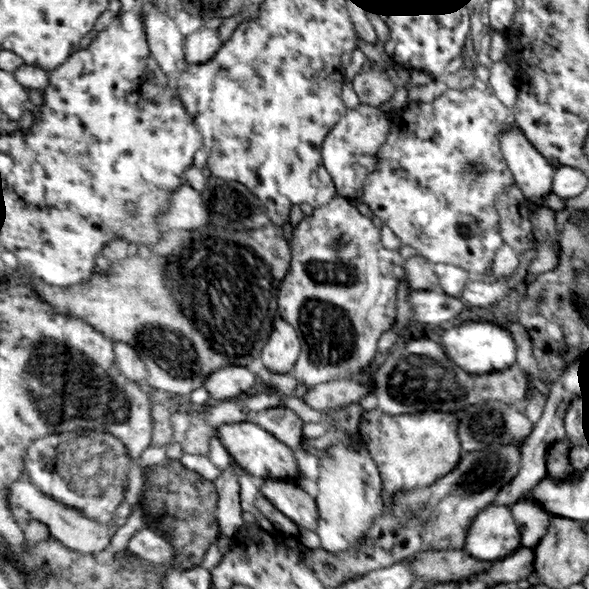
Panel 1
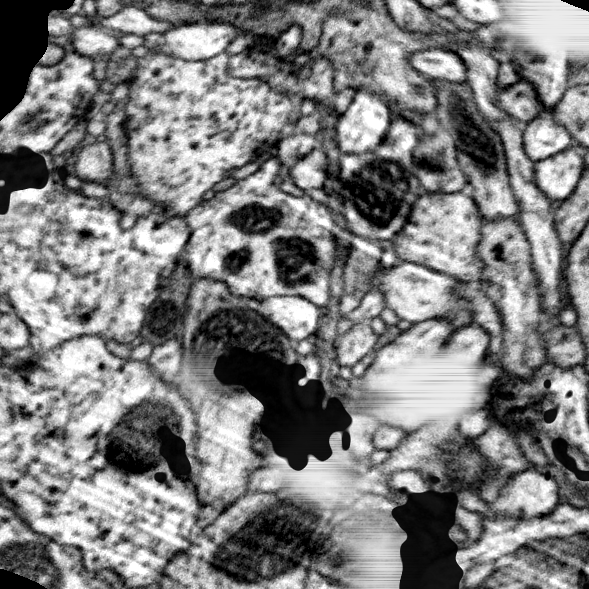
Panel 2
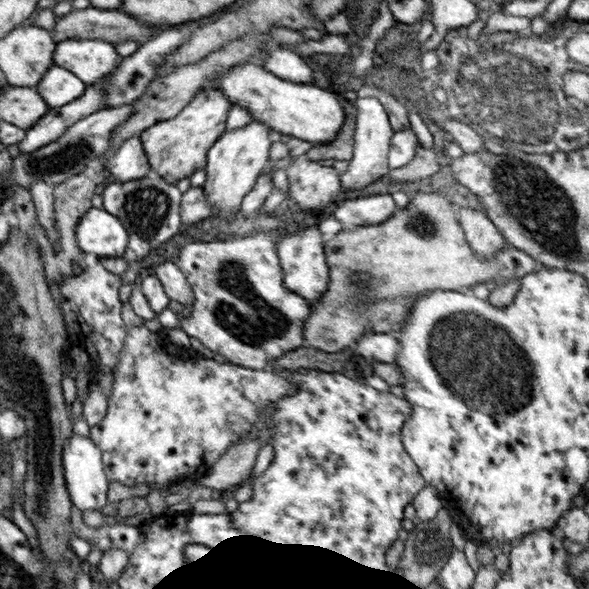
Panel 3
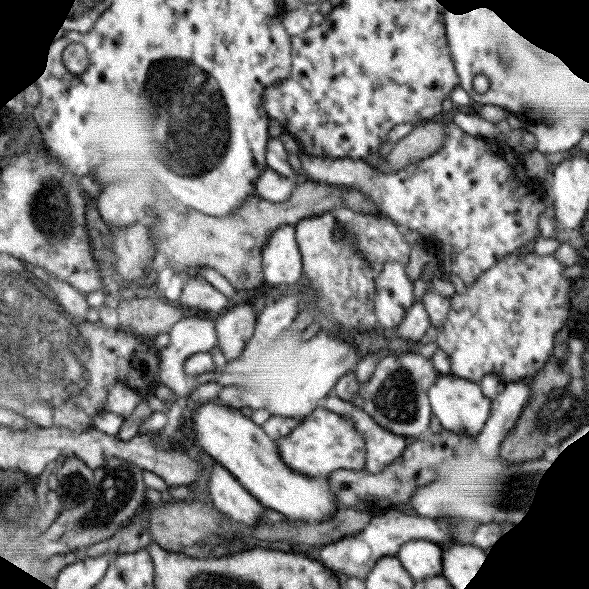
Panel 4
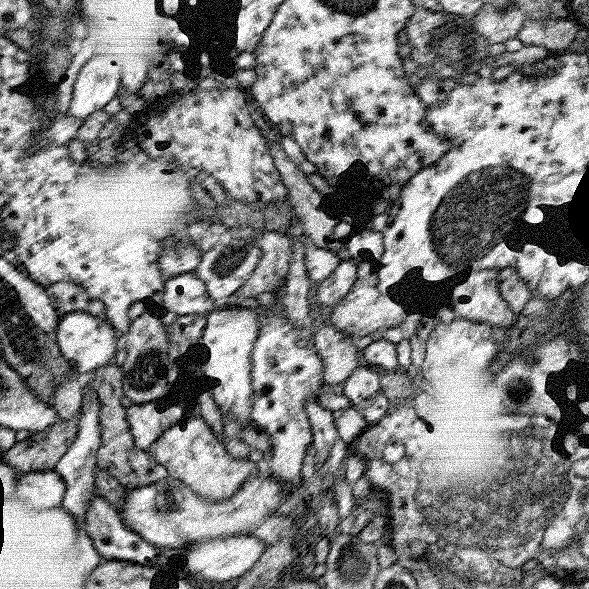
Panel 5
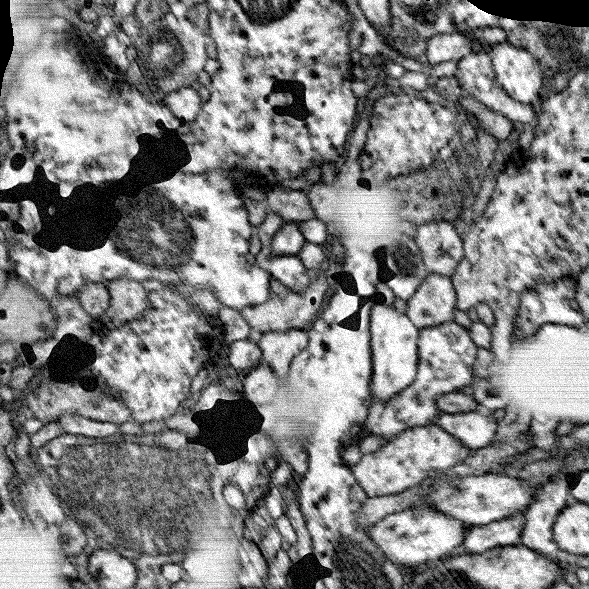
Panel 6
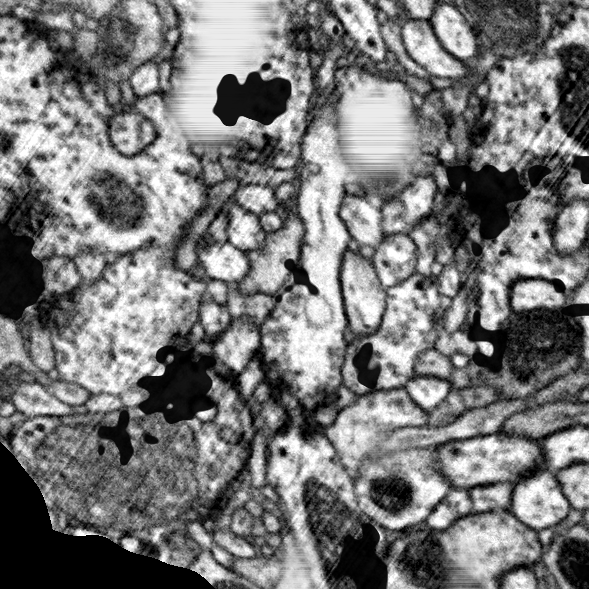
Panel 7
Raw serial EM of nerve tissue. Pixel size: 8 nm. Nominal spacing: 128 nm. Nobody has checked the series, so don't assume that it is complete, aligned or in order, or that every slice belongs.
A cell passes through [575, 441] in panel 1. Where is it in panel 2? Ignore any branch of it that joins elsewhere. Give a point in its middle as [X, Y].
[443, 64]

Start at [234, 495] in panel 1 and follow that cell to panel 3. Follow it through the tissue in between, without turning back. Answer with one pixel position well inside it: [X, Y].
[371, 134]

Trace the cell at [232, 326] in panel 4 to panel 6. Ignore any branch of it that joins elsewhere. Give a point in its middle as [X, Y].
[278, 348]

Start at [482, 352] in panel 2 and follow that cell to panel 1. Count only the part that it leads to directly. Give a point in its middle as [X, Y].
[296, 505]

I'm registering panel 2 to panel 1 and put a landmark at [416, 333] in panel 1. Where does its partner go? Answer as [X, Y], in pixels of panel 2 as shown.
[334, 187]

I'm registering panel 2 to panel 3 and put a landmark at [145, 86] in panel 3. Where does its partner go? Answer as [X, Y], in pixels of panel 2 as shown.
[515, 209]

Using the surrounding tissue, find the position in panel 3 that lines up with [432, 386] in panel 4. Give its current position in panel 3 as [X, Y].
[118, 239]

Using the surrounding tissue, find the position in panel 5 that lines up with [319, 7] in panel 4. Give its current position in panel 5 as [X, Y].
[409, 60]

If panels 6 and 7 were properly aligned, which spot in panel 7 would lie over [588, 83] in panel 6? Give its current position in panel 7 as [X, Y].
[538, 49]

